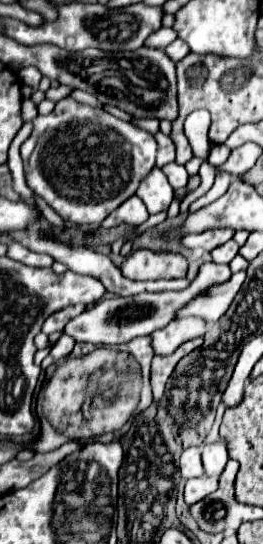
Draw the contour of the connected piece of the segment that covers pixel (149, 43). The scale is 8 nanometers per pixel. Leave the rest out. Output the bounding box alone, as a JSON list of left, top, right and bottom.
[146,27,176,49]

